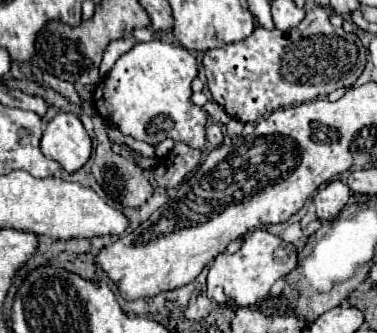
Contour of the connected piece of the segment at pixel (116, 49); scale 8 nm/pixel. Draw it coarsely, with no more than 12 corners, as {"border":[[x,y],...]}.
{"border":[[130,38],[110,42],[100,64],[100,76],[110,72],[134,42]]}

